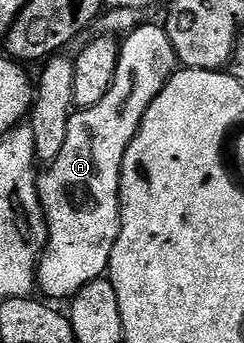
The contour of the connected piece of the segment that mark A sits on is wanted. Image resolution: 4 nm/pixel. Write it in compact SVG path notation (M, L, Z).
M140 22L122 40L117 73L109 93L97 105L72 114L65 146L44 170L47 172L37 179L39 200L47 219L47 246L39 256L37 287L48 300L70 300L89 281L108 274L113 245L119 236L119 178L123 158L149 105L179 66L166 26Z

